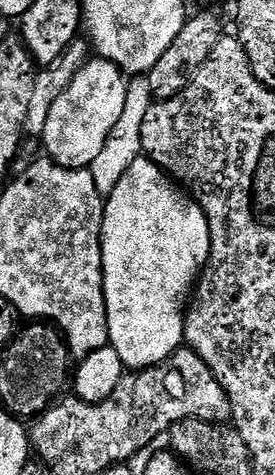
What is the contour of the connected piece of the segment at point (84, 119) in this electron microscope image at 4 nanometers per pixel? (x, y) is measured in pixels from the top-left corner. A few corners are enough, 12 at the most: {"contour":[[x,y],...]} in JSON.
{"contour":[[90,58],[51,105],[44,154],[89,169],[127,108],[126,76]]}

